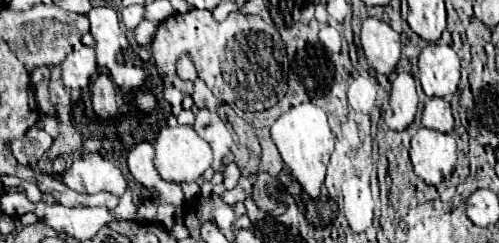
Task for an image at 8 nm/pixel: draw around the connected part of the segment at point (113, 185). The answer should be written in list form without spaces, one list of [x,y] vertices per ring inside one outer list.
[[[81,153],[59,179],[69,189],[89,195],[107,191],[121,197],[127,187],[121,169],[99,153]]]

